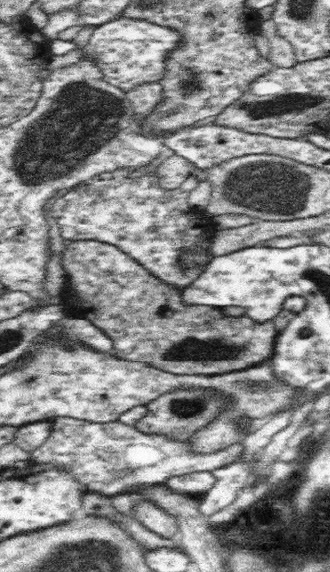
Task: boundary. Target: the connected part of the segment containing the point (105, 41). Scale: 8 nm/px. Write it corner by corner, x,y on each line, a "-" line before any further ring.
118,18
108,24
102,24
94,30
92,38
82,52
82,60
92,62
100,74
102,80
122,92
136,90
146,84
158,84
166,78
166,60
168,54
174,52
184,44
182,32
162,26
162,24
152,24
146,20
134,20
134,18

